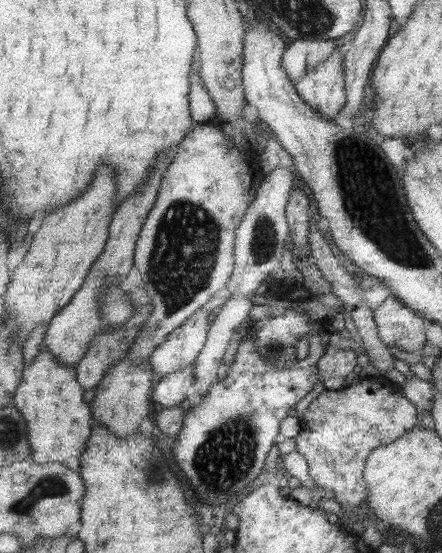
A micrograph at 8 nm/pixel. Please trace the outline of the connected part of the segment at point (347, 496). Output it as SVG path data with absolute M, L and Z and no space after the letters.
M382 375L372 378L360 378L355 385L345 385L340 390L320 389L309 398L304 412L300 415L301 429L295 438L295 450L307 461L307 474L317 488L332 491L333 499L339 503L342 513L349 514L351 520L359 520L360 506L367 496L367 484L364 480L364 466L373 449L389 445L415 426L416 406L398 392L399 387Z

